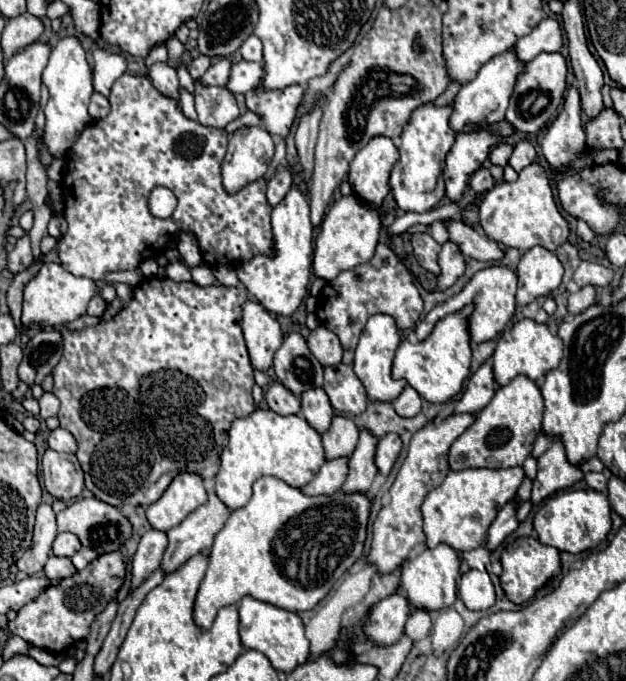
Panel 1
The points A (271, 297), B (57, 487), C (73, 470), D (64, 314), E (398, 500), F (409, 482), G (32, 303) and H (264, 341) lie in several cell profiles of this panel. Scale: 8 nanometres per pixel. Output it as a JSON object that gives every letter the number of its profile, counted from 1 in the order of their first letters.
{"A":1,"B":2,"C":2,"D":3,"E":4,"F":4,"G":3,"H":5}

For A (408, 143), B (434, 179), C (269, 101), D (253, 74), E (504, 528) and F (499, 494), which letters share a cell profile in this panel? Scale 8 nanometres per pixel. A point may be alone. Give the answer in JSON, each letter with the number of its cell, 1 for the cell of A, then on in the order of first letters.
{"A":1,"B":1,"C":2,"D":3,"E":4,"F":5}

